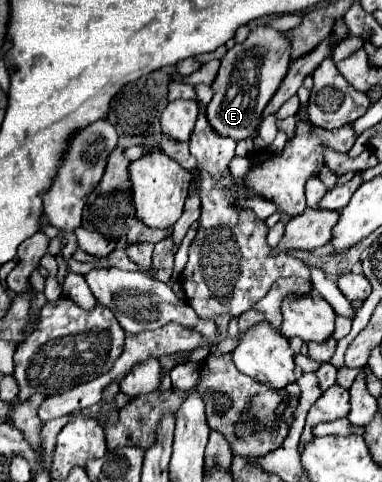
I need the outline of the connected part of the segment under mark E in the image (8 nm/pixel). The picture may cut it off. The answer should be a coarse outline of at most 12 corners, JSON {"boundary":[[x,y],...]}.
{"boundary":[[280,31],[228,49],[206,119],[220,137],[256,135],[290,63]]}

